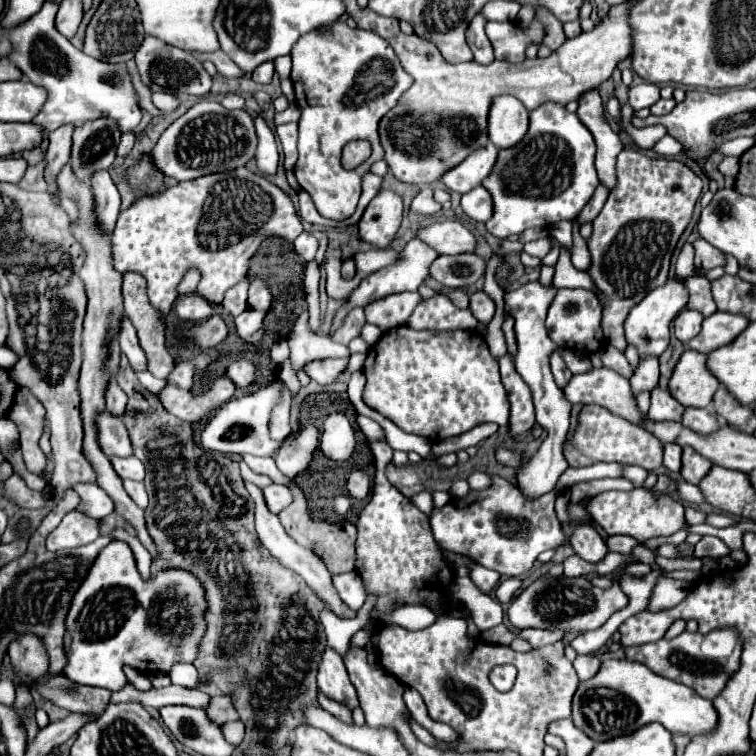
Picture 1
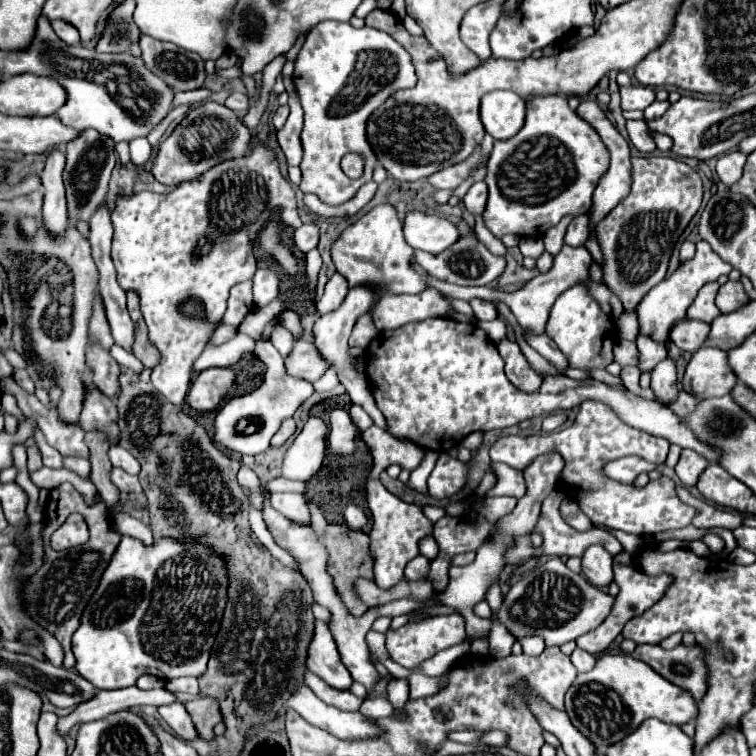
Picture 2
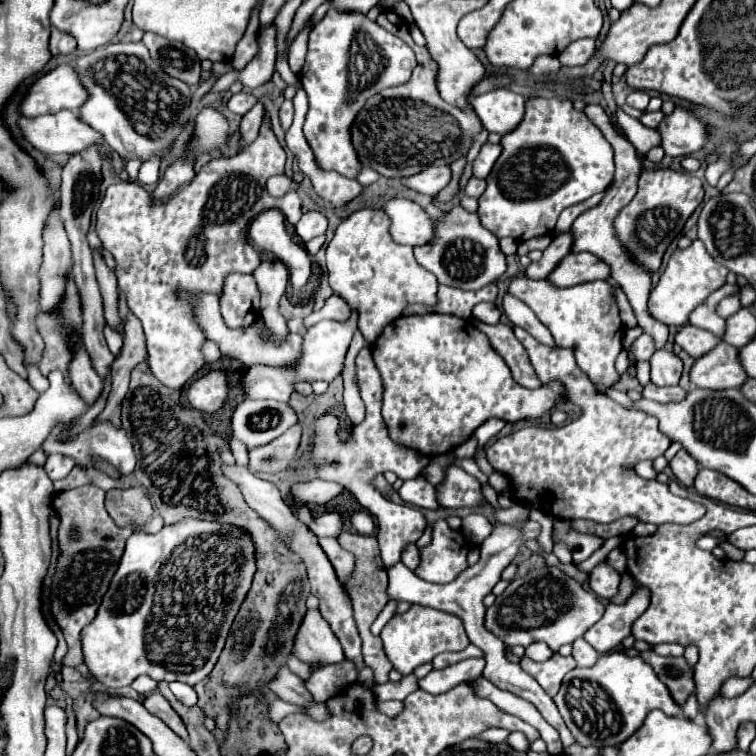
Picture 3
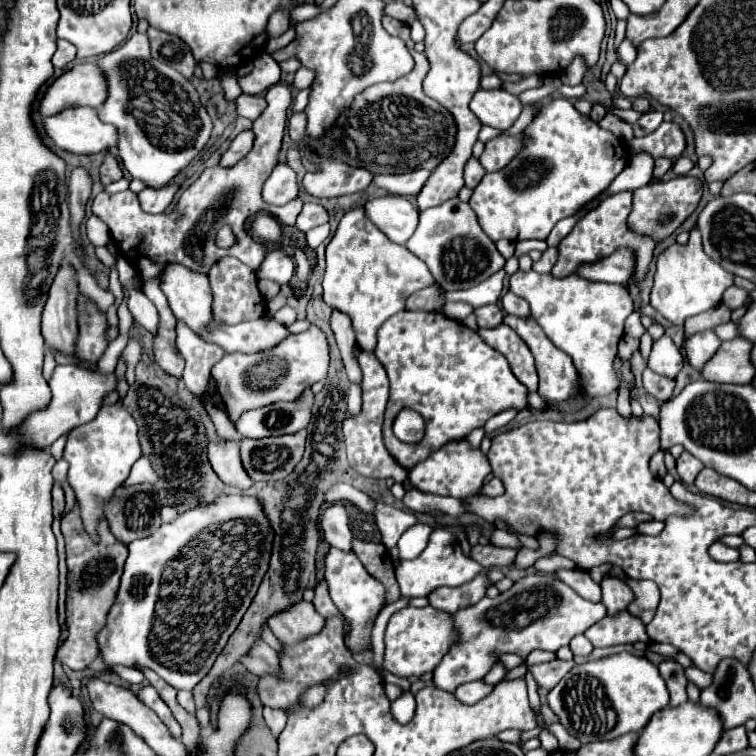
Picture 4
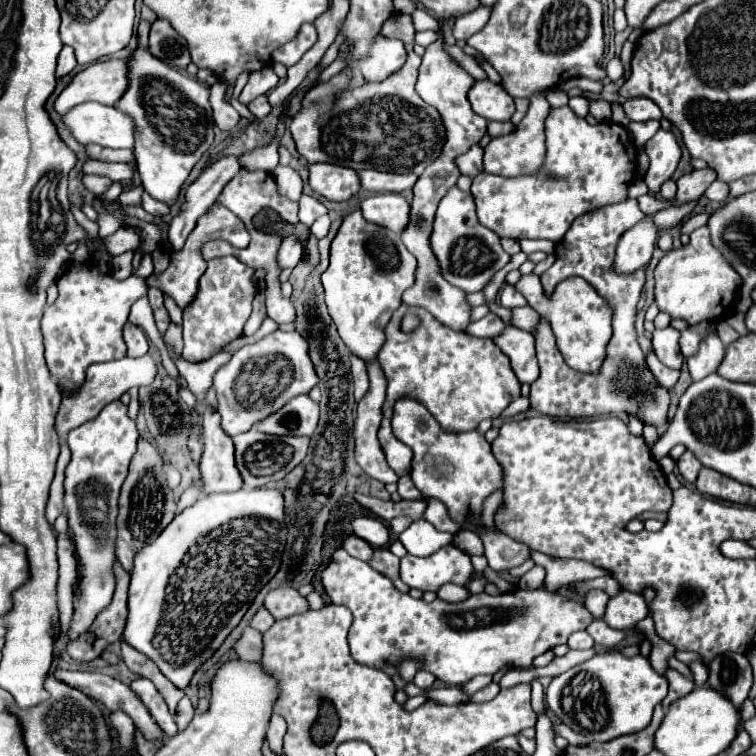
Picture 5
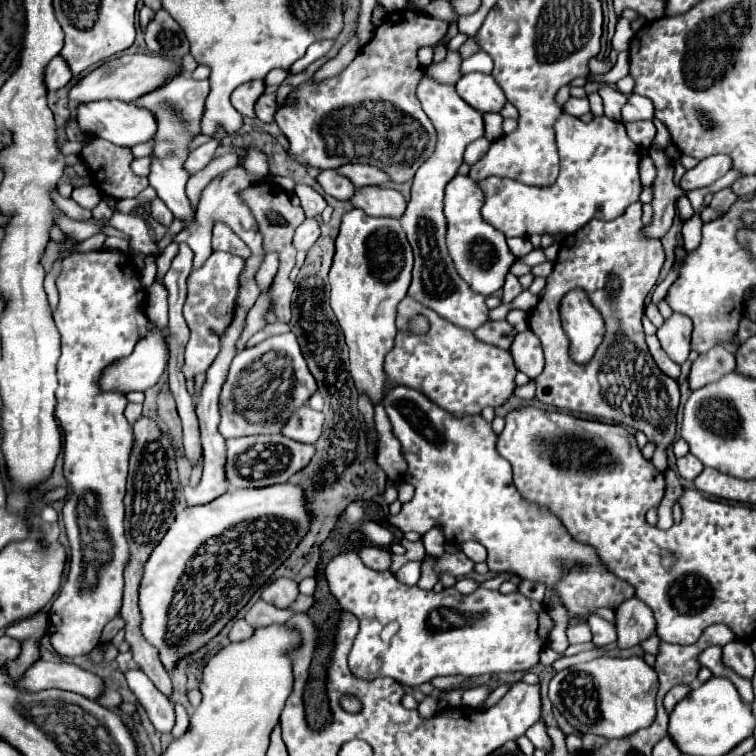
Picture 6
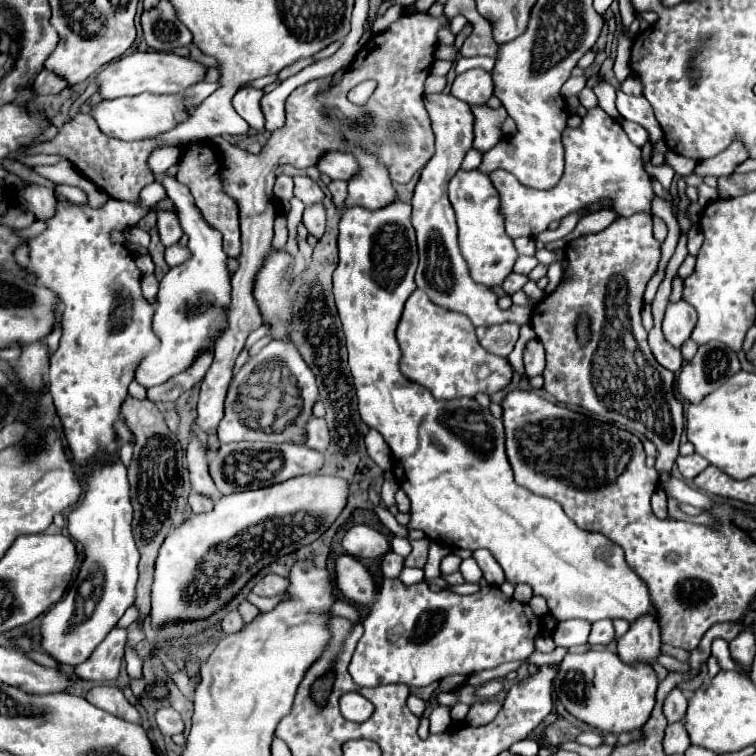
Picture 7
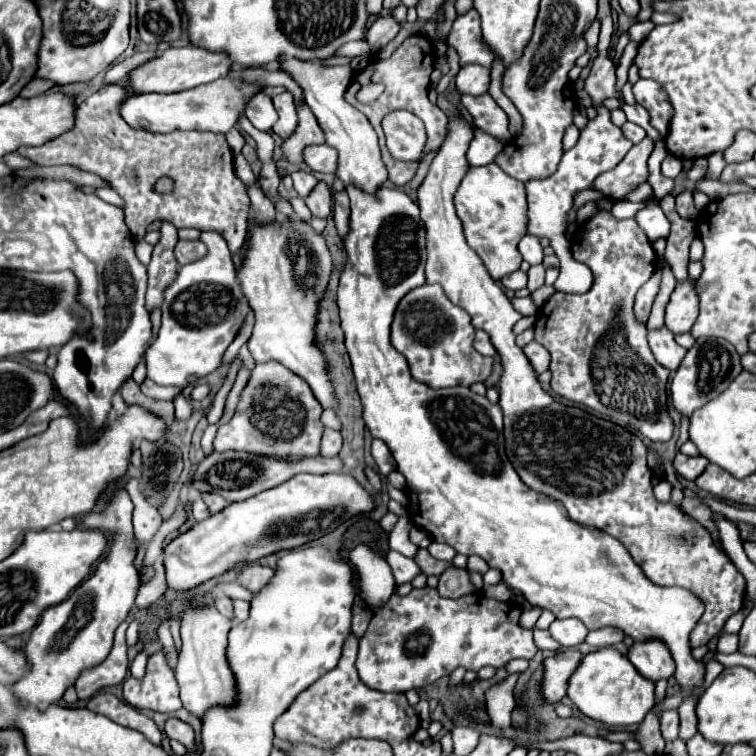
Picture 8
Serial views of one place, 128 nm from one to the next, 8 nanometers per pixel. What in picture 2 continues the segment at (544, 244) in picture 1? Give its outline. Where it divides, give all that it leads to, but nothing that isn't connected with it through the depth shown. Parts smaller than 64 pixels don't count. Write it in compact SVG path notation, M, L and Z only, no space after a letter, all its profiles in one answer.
M520 238L518 248L524 256L540 258L542 252L544 252L544 242L542 242L542 238Z

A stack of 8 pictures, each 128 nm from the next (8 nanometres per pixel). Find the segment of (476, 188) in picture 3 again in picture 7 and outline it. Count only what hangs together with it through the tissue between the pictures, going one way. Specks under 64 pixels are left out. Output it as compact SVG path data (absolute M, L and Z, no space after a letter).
M472 106L472 110L474 110L474 116L476 116L474 150L488 152L502 138L500 126L502 126L502 122L506 120L508 114L504 110L504 106L496 108L496 110L492 110L488 106Z

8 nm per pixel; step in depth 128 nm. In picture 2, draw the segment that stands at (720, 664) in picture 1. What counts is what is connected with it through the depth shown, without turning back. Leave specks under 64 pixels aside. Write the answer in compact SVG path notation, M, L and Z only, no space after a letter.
M698 642L692 646L678 644L672 650L664 650L660 644L640 644L632 652L632 658L650 664L652 670L672 684L688 690L698 702L708 690L706 648Z

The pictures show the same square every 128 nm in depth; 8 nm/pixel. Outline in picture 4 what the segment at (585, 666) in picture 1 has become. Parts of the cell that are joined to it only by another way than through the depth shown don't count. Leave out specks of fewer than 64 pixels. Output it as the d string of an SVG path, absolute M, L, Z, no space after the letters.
M574 636L570 642L570 648L574 652L574 656L590 656L590 652L594 650L594 646L590 644L590 640L586 636Z

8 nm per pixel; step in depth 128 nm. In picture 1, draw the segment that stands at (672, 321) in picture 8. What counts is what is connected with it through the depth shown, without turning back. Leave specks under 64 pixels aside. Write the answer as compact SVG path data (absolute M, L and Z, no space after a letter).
M652 390L652 404L648 410L648 418L652 422L680 422L682 414L684 406L678 406L678 402L668 394L668 390Z

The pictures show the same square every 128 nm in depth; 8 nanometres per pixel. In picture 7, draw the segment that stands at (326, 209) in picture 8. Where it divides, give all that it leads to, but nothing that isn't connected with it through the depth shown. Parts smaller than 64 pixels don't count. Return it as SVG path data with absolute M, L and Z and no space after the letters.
M314 204L314 206L308 206L304 210L304 226L308 230L310 236L314 236L316 240L322 238L324 234L324 222L326 222L326 210L324 210L324 204Z

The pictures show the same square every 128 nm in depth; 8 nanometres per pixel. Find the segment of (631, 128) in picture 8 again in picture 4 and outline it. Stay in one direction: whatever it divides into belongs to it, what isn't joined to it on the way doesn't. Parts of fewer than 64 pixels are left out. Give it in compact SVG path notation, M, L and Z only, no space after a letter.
M658 110L656 112L646 112L634 124L634 136L646 136L646 134L654 132L660 124L662 124L662 112L658 112Z

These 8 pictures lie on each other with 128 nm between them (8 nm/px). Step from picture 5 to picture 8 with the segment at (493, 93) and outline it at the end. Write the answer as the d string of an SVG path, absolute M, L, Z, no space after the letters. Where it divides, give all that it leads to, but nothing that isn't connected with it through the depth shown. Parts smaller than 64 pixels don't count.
M478 64L462 66L456 76L456 90L460 94L482 96L488 92L488 86L490 86L490 70Z

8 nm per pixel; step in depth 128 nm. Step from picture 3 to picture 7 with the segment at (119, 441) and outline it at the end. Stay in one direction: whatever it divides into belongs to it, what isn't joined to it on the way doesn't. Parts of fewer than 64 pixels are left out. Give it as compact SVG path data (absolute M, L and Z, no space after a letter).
M156 178L140 192L140 202L120 202L110 198L100 210L94 210L88 204L78 206L72 202L58 202L56 214L48 220L46 232L32 240L28 270L40 280L40 284L56 292L56 296L64 304L62 338L58 350L50 358L48 392L54 398L64 438L84 482L82 500L68 514L68 534L74 542L84 548L84 560L80 562L80 570L76 574L74 584L66 590L62 600L46 612L40 626L42 648L62 664L76 666L84 662L92 654L92 650L106 638L106 634L116 626L126 608L134 604L134 586L138 580L136 566L140 554L132 536L132 504L128 492L128 476L126 466L118 456L118 434L114 424L120 418L122 402L128 396L128 384L134 380L136 364L146 354L158 348L158 338L150 326L154 306L148 304L140 290L142 272L136 268L132 252L124 244L114 244L110 240L110 232L124 230L126 226L136 226L138 220L144 218L150 208L164 198L166 190Z

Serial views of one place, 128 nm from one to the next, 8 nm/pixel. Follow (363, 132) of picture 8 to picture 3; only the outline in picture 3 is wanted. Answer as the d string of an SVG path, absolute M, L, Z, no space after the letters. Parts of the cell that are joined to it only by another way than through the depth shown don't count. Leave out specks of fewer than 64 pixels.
M394 198L382 208L390 220L394 242L408 246L424 246L434 240L434 220L412 200Z

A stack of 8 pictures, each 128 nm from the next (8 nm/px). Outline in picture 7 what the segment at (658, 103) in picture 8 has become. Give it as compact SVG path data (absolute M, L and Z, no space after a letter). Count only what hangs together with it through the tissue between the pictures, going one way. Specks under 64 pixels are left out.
M630 74L630 76L620 84L620 90L622 90L624 94L640 96L640 94L642 94L642 84L640 84L640 80L638 80L634 74Z

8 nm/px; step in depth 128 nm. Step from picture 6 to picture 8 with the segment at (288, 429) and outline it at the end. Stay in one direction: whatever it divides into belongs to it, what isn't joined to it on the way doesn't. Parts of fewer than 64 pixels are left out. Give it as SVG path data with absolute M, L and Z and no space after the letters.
M324 428L322 434L322 442L320 442L320 454L322 456L336 456L338 450L342 446L342 436L338 430L332 428Z

